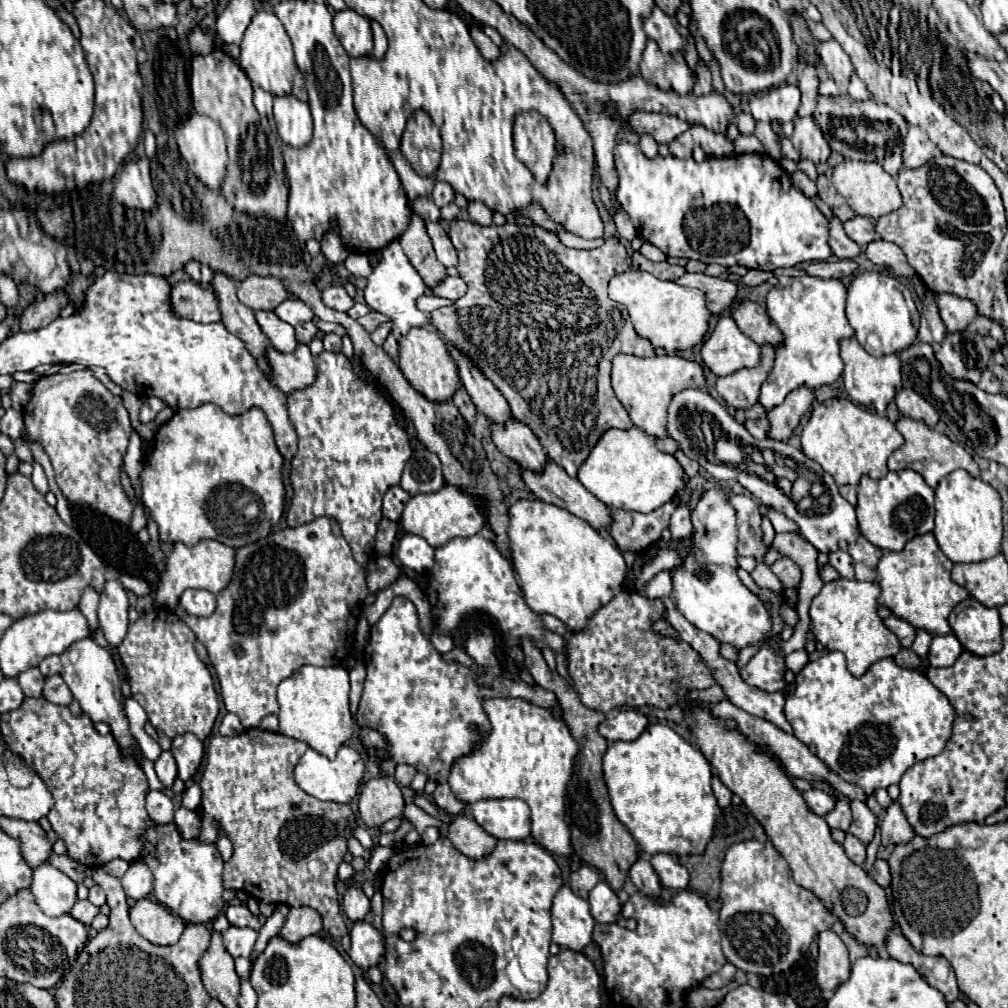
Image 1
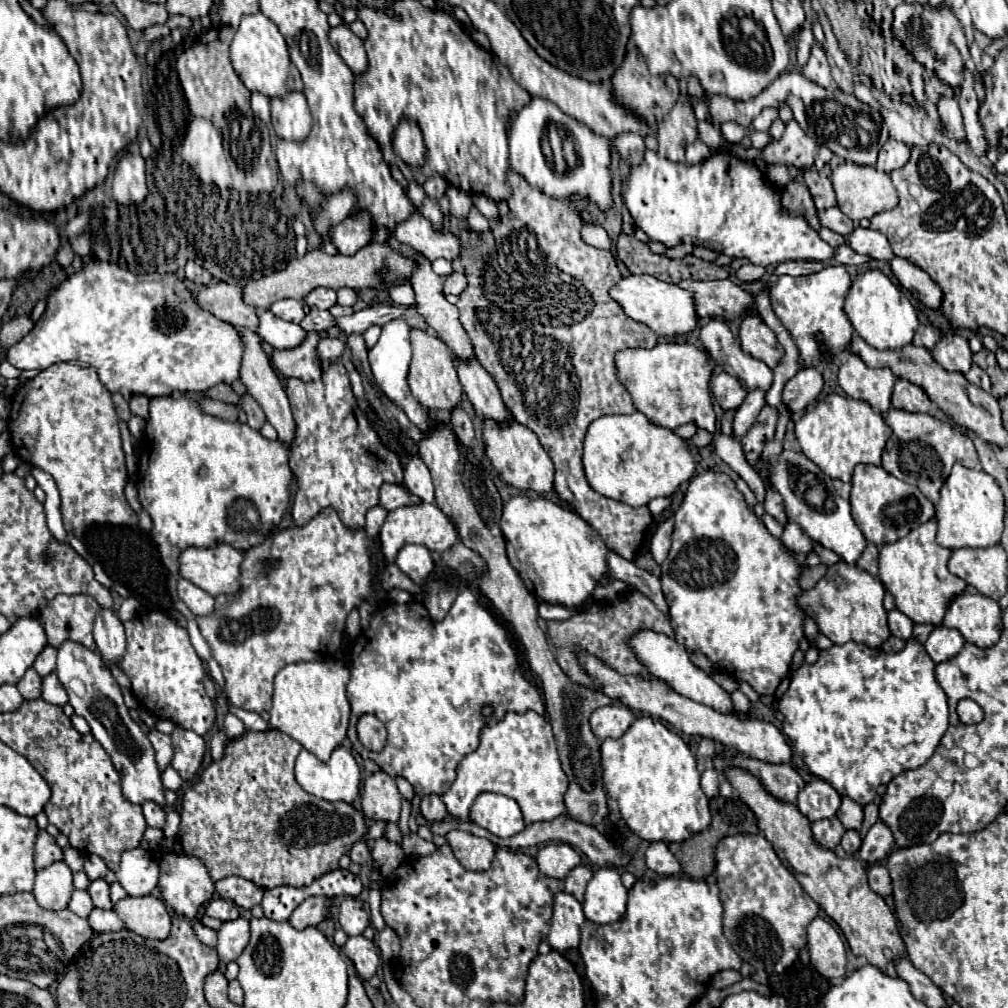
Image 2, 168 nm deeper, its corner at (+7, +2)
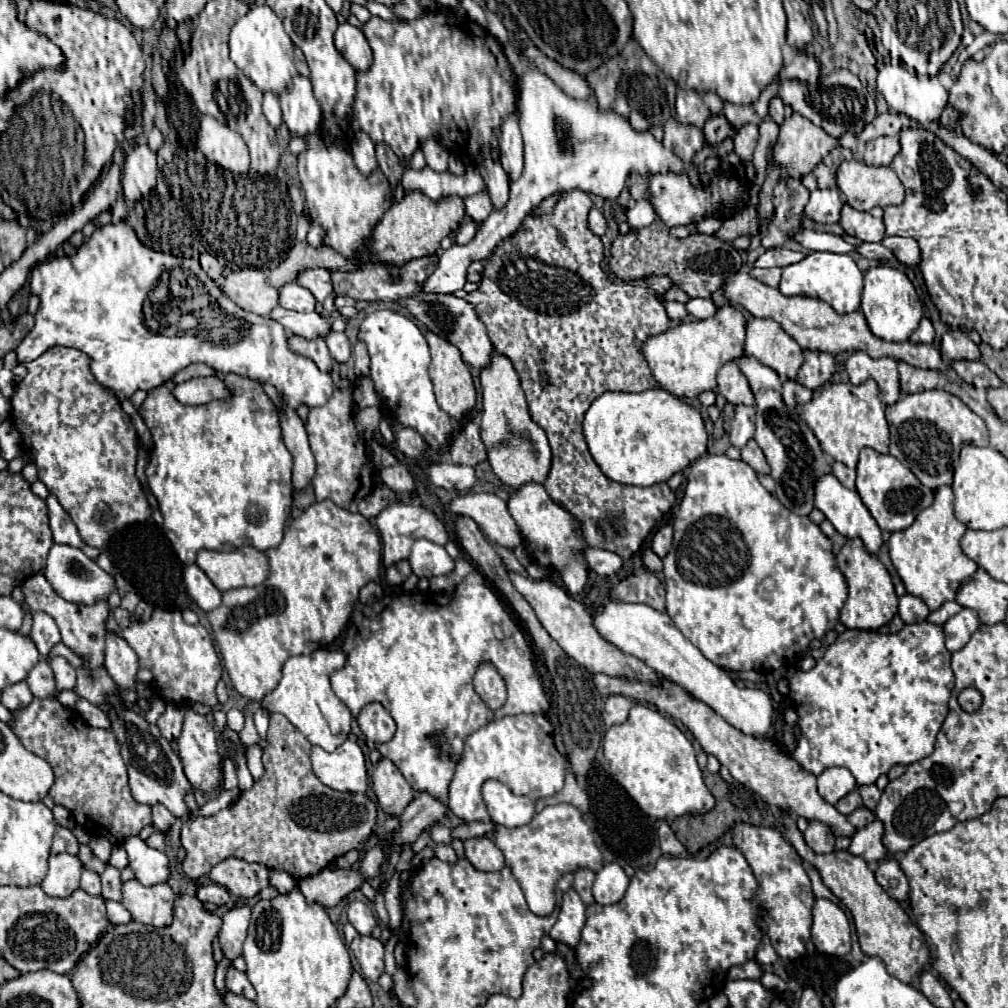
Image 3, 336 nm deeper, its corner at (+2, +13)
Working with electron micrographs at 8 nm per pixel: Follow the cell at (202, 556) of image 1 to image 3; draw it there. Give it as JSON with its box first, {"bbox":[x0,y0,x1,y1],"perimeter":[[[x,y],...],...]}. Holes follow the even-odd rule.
{"bbox":[196,546,270,592],"perimeter":[[[242,546],[234,552],[200,550],[196,564],[220,592],[240,586],[258,586],[270,574],[266,554],[252,546]]]}

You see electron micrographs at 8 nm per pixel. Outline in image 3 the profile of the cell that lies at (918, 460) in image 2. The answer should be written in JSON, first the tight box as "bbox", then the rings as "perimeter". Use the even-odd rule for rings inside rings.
{"bbox":[886,390,988,490],"perimeter":[[[946,390],[902,394],[896,404],[886,408],[886,420],[890,424],[890,454],[906,464],[906,468],[910,468],[914,476],[932,490],[952,484],[954,462],[964,444],[988,446],[984,420]]]}

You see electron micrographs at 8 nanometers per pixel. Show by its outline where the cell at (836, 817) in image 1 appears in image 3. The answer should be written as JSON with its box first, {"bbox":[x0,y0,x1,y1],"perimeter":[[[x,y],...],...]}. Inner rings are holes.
{"bbox":[804,822,836,854],"perimeter":[[[810,822],[808,830],[804,832],[804,840],[816,854],[830,854],[834,850],[834,840],[836,838],[826,824]]]}

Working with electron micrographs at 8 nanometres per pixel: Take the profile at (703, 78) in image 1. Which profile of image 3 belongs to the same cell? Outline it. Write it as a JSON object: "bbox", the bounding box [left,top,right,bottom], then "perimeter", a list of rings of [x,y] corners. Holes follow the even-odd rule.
{"bbox":[663,118,706,161],"perimeter":[[[670,118],[664,124],[663,146],[670,148],[684,161],[690,161],[693,156],[706,145],[701,129],[694,126],[683,126]]]}

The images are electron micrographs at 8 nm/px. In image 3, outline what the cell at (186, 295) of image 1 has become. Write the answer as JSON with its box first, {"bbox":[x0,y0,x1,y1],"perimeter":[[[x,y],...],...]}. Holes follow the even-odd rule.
{"bbox":[222,270,278,316],"perimeter":[[[240,270],[232,272],[224,284],[222,290],[234,300],[240,308],[250,310],[260,316],[268,316],[272,308],[278,304],[276,288],[268,284],[268,276],[262,270]]]}

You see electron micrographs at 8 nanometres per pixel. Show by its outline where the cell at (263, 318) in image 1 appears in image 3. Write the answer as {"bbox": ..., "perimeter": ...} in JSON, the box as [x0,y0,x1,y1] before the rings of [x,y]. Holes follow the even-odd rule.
{"bbox":[270,306,330,340],"perimeter":[[[276,306],[270,314],[270,318],[278,320],[288,332],[304,336],[308,340],[314,338],[326,338],[330,332],[330,320],[320,316],[318,312],[308,312],[308,314],[300,314],[300,312],[292,312],[286,310],[282,306]]]}

